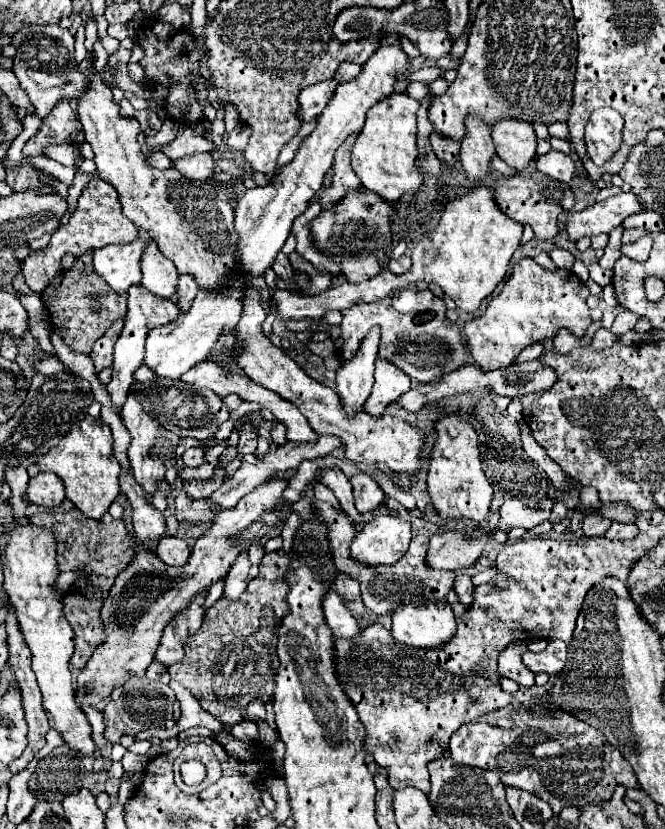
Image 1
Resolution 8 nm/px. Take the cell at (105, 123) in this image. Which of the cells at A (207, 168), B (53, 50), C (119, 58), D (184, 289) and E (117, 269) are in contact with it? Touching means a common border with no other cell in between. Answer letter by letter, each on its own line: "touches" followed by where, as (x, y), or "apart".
A: touches (183, 174)
B: touches (85, 88)
C: touches (104, 81)
D: touches (193, 277)
E: touches (147, 231)

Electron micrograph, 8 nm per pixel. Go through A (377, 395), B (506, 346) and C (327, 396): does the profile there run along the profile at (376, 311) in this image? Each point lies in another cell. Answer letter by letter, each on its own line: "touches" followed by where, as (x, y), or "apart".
A: touches (397, 367)
B: touches (465, 344)
C: apart

